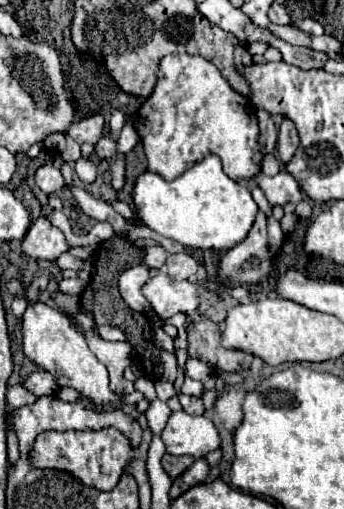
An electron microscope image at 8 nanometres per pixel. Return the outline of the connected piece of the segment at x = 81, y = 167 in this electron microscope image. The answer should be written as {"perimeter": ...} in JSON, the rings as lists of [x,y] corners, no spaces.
{"perimeter":[[[79,159],[75,163],[75,173],[81,179],[81,183],[93,183],[97,169],[95,169],[95,163],[91,159]]]}

